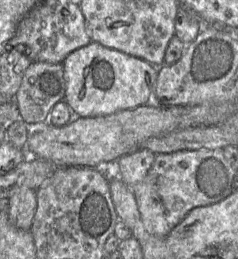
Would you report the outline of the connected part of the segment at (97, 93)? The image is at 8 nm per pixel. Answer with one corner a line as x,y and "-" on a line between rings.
92,41
87,46
70,53
63,62
66,80
66,94
64,101
71,110
82,118
106,116
118,111
134,109
154,101
154,91
158,74
149,62
111,49

